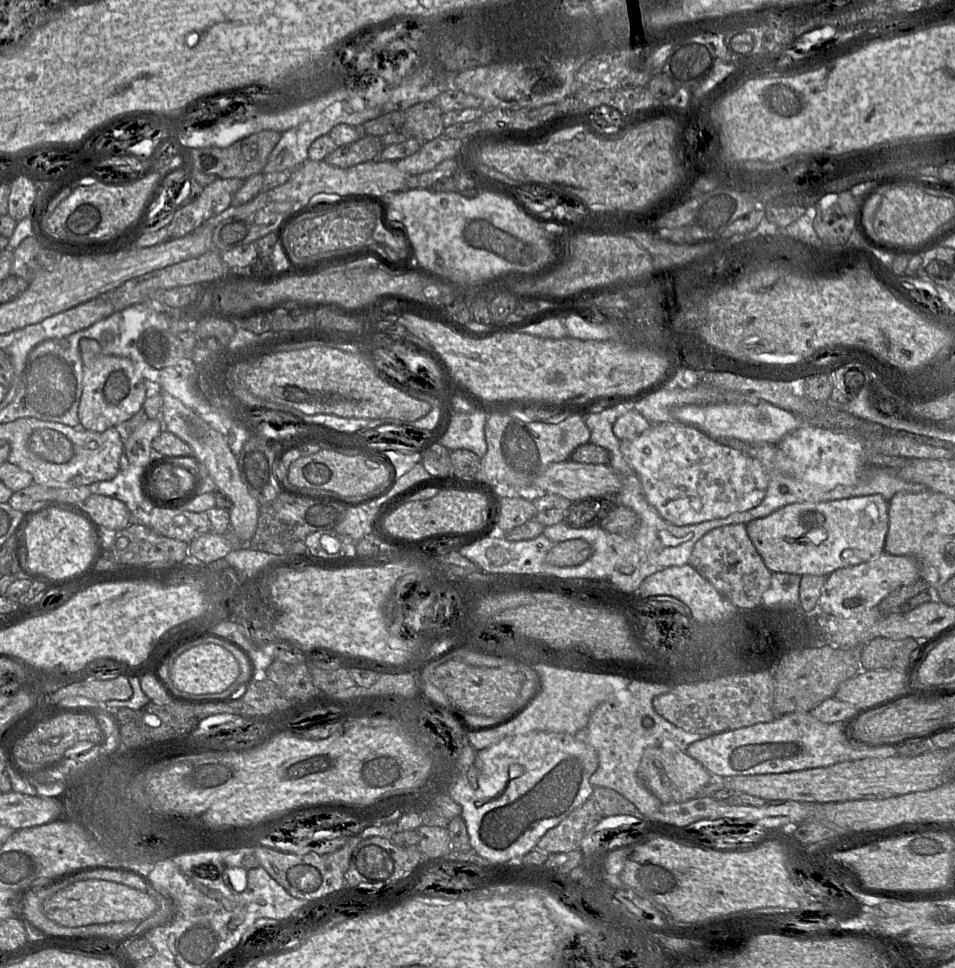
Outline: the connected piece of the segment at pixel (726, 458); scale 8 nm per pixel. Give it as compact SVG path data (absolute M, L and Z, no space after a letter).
M679 422L651 424L651 427L632 440L620 441L625 461L637 473L645 498L667 522L684 526L717 518L725 518L736 512L750 510L761 503L768 487L768 474L756 458L747 456L714 440L701 430Z

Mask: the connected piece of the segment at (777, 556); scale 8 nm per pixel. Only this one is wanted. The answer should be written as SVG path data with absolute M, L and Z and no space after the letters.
M880 494L825 502L801 502L781 507L746 524L747 534L771 572L828 576L833 571L878 558L888 532L888 501Z

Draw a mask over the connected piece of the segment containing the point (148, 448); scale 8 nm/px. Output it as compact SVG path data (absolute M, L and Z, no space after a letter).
M160 418L149 419L131 434L124 434L125 454L129 464L143 467L153 456L152 442L163 431Z

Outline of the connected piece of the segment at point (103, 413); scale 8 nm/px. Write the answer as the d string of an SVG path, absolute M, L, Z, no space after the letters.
M83 338L80 353L83 362L83 387L78 407L81 427L94 432L121 428L142 409L146 399L145 380L130 359L103 354L95 340Z

